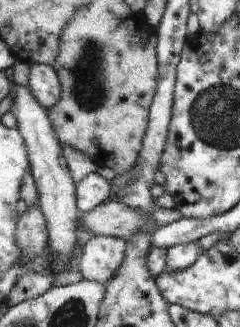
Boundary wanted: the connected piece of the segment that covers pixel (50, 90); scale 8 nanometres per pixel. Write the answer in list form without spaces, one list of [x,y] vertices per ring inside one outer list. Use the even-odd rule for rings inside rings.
[[[43,63],[31,65],[28,89],[33,98],[46,111],[59,102],[62,93],[62,86],[56,70]]]

